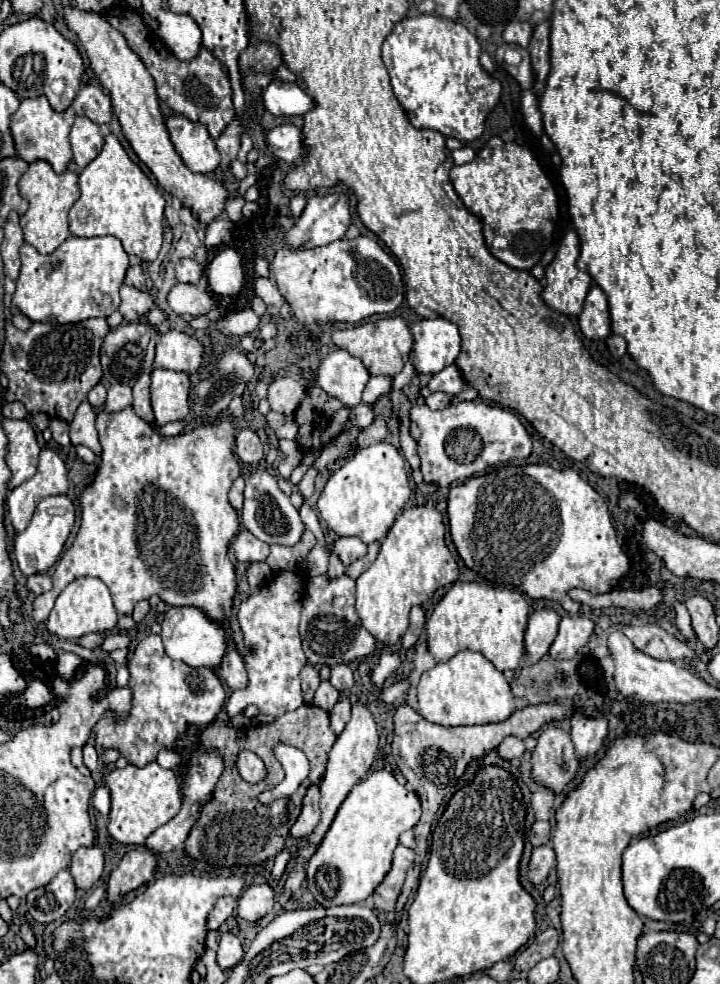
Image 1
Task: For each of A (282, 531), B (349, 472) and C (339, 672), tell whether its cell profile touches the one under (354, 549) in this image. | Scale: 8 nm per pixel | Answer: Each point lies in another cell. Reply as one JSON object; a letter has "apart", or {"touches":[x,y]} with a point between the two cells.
{"A":"apart","B":{"touches":[354,536]},"C":"apart"}

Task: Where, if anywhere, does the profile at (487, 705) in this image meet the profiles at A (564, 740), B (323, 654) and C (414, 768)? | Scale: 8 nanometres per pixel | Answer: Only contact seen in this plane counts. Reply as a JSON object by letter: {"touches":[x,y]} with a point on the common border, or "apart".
{"A":"apart","B":"apart","C":{"touches":[461,724]}}

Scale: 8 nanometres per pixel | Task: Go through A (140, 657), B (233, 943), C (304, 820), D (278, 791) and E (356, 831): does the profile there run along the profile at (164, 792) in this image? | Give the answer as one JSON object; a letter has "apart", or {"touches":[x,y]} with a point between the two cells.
{"A":{"touches":[143,764]},"B":"apart","C":"apart","D":"apart","E":"apart"}

